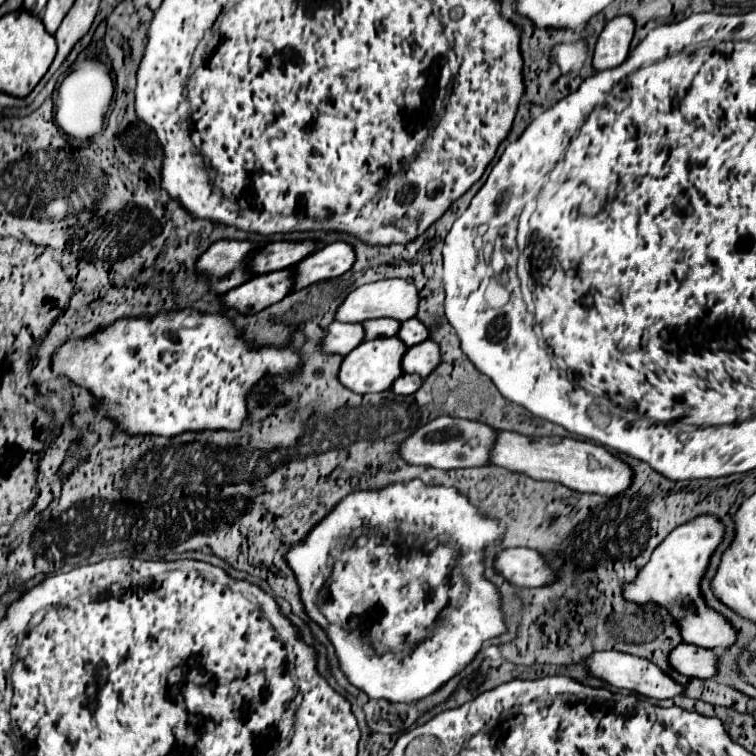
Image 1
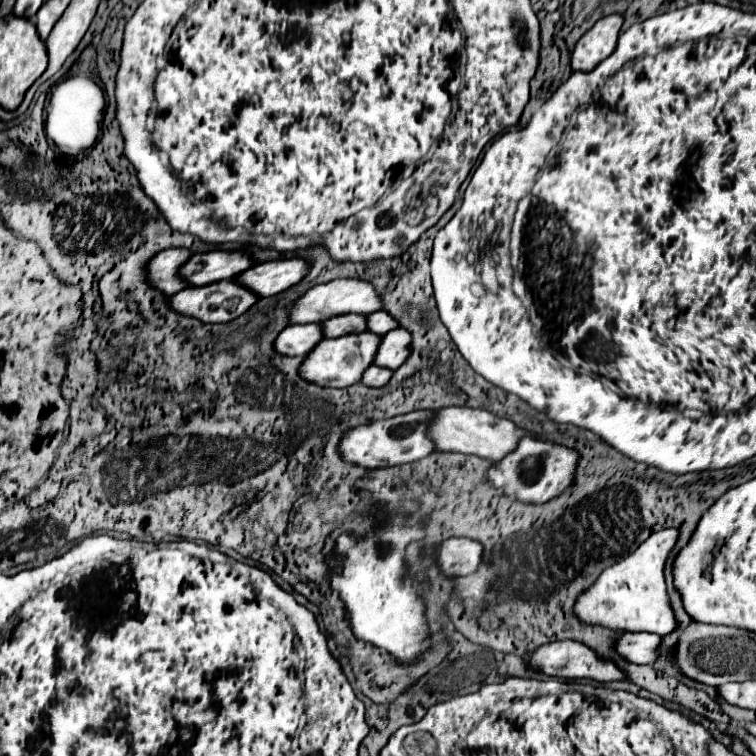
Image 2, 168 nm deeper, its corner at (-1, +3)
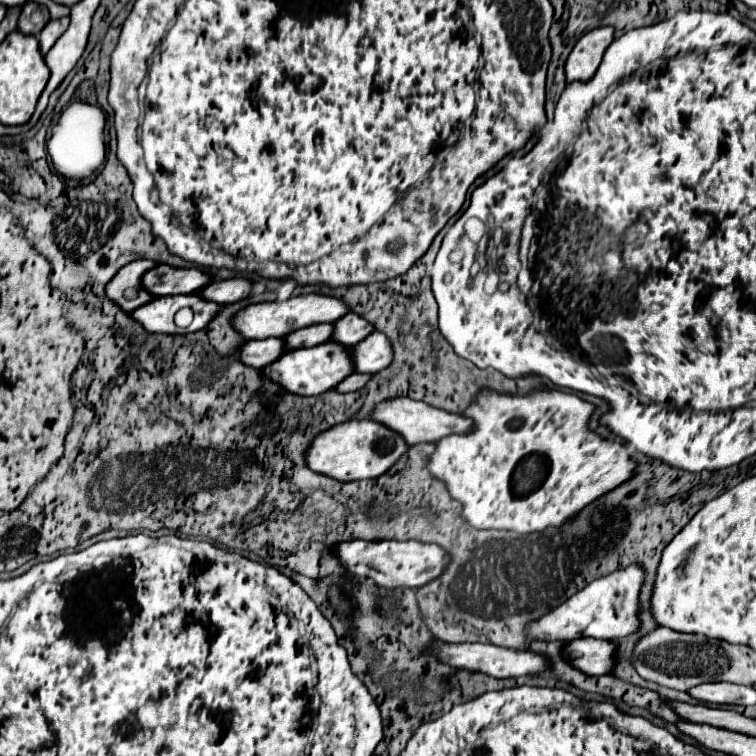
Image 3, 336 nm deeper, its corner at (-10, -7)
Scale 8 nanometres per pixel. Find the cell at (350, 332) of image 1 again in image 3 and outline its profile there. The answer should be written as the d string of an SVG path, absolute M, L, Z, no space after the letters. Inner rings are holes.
M277 337L247 341L239 347L241 363L247 363L249 367L255 367L255 369L273 363L281 353L283 353L283 339L277 339Z

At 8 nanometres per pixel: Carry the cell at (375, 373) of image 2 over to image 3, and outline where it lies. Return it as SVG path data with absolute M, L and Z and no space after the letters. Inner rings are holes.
M351 373L347 375L347 379L343 383L339 383L339 387L335 387L335 391L339 393L349 393L349 391L355 391L355 389L361 389L367 381L369 381L371 375L363 375L363 373Z

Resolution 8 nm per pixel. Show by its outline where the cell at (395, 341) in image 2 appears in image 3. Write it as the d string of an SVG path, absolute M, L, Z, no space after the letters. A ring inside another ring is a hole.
M373 331L371 335L367 335L367 339L351 345L349 351L355 363L355 373L377 373L385 369L393 359L391 343L379 331Z

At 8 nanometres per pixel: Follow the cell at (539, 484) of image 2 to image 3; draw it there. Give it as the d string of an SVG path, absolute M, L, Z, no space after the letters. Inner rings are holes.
M543 385L541 389L531 391L531 393L499 393L495 389L483 387L483 389L479 389L475 393L473 401L461 413L463 417L467 417L467 419L473 421L473 427L467 433L455 433L455 435L447 435L439 439L439 442L435 443L435 451L427 457L427 471L435 479L439 479L439 481L445 483L451 499L455 499L455 501L461 503L461 517L471 527L475 527L475 529L503 529L503 531L515 531L515 533L539 533L539 531L545 531L547 527L559 529L567 521L575 519L575 515L583 507L587 507L595 499L607 495L609 491L613 491L615 487L619 487L621 483L625 483L627 479L631 479L635 475L637 463L629 457L625 445L623 443L617 443L617 441L611 441L611 439L603 439L599 433L595 433L595 431L589 429L589 419L591 419L591 413L593 411L595 411L595 405L593 403L583 401L575 393L565 393L561 389L547 387L547 385Z

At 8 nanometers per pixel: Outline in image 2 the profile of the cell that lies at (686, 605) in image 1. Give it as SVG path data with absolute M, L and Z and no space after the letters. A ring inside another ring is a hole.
M670 527L652 533L634 553L620 563L608 567L598 581L578 597L574 613L580 621L590 625L604 625L610 629L648 631L658 635L670 635L678 629L676 613L672 611L668 587L664 579L664 565L680 537L680 531Z

